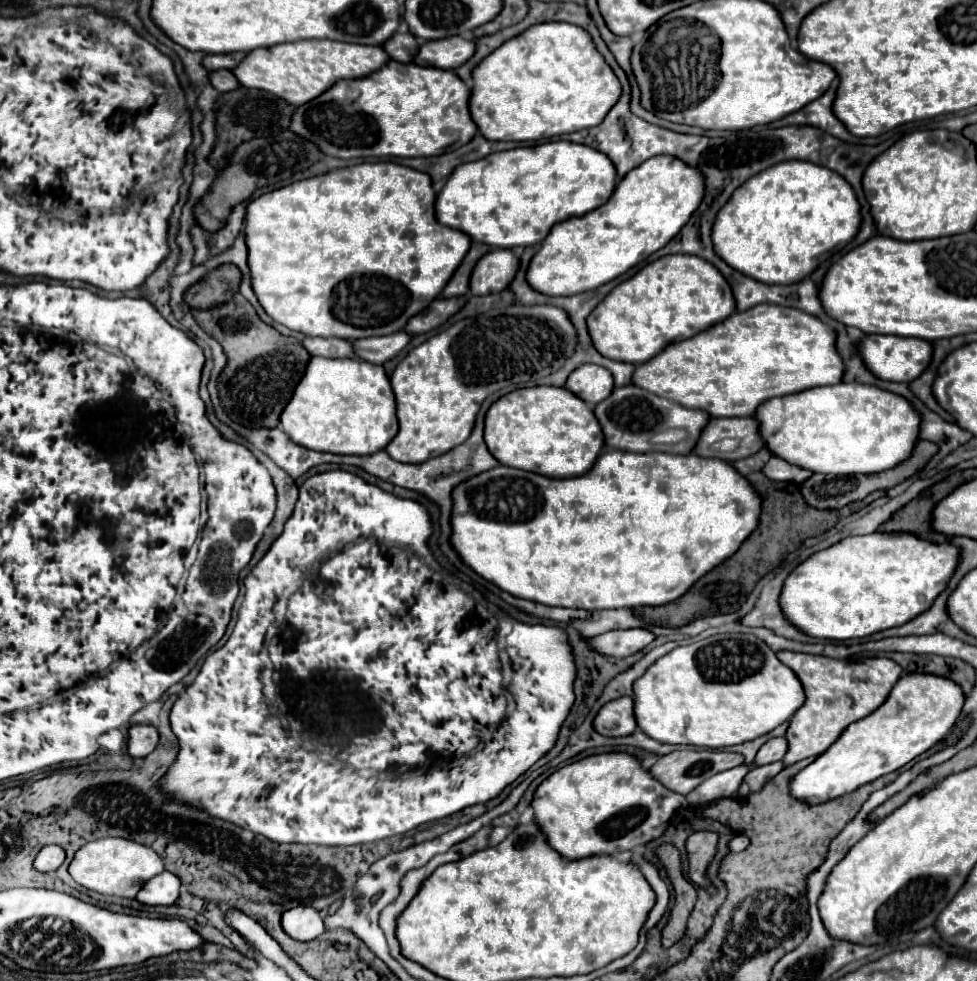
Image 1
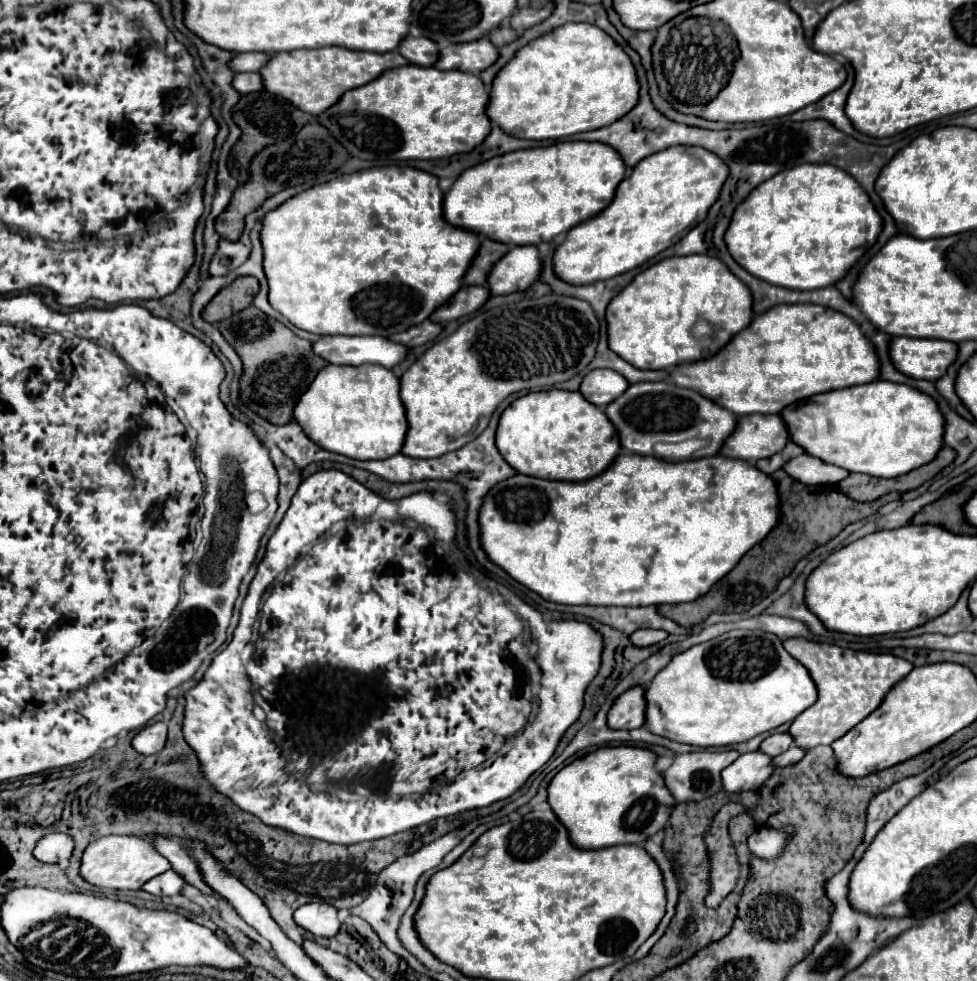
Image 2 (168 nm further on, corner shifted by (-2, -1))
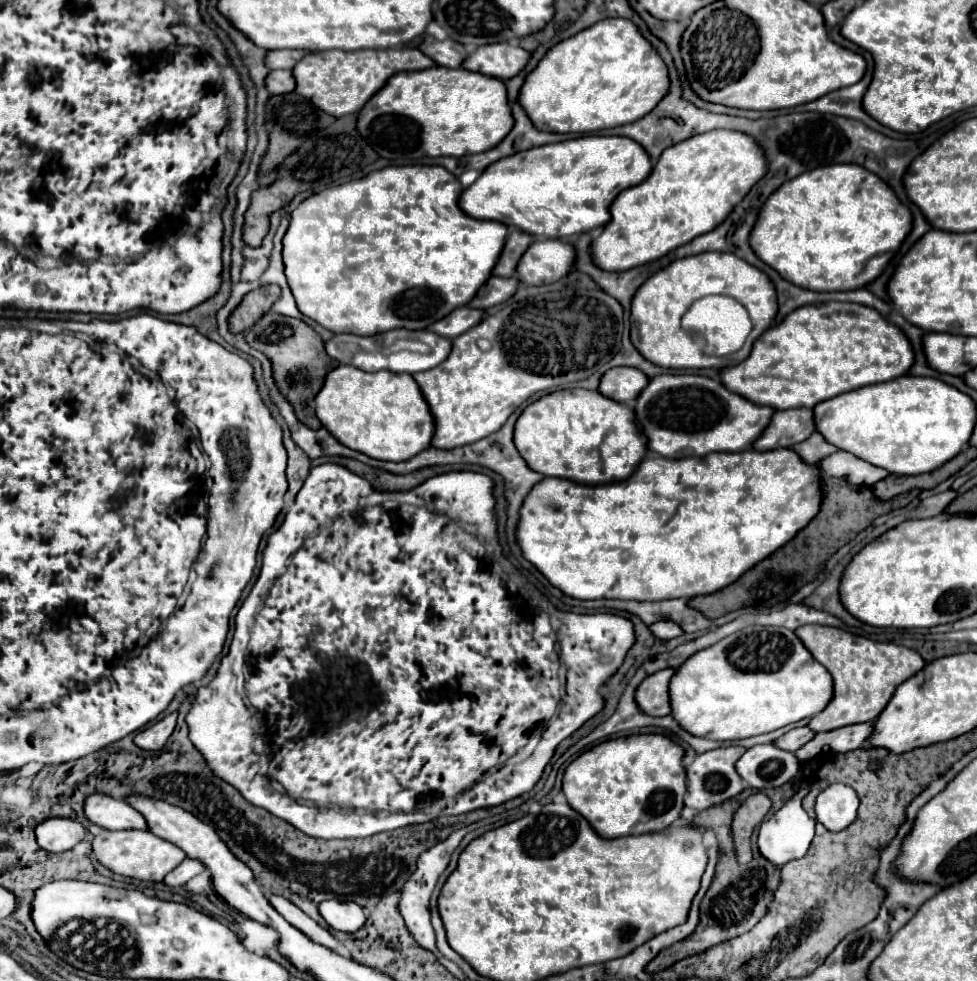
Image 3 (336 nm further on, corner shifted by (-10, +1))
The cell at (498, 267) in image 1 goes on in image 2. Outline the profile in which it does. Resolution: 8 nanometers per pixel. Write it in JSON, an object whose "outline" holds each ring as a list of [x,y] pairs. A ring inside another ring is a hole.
{"outline":[[[534,245],[528,247],[512,247],[502,259],[498,259],[488,273],[486,285],[490,295],[504,295],[524,291],[532,281],[538,279],[540,273],[540,257]]]}

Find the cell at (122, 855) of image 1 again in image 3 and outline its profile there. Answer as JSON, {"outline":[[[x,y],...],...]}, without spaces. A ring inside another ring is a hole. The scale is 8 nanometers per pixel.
{"outline":[[[102,829],[92,841],[92,849],[94,849],[96,859],[104,867],[112,869],[114,873],[142,879],[142,881],[162,881],[166,877],[166,873],[170,873],[174,867],[178,867],[186,857],[184,851],[178,849],[176,845],[172,845],[170,841],[164,841],[164,839],[156,837],[154,833],[142,831],[142,829],[126,829],[126,831]]]}

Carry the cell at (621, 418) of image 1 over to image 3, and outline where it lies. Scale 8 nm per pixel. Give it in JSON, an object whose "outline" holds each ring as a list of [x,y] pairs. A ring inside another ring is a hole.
{"outline":[[[680,373],[656,375],[634,403],[638,421],[644,425],[648,449],[662,457],[676,457],[682,449],[704,457],[714,451],[746,451],[762,435],[776,409],[742,401],[738,393],[728,391],[722,381]]]}

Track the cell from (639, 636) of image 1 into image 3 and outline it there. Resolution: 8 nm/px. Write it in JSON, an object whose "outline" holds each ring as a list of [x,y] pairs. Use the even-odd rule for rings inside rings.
{"outline":[[[658,621],[658,623],[650,625],[650,631],[658,639],[674,639],[684,633],[684,631],[680,631],[680,625],[674,625],[674,621]]]}

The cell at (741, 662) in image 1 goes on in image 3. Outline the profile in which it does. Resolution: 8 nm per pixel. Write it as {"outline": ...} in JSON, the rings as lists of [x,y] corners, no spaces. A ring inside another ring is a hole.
{"outline":[[[746,627],[684,661],[670,681],[672,717],[688,733],[736,741],[818,715],[832,699],[832,675],[786,627]]]}

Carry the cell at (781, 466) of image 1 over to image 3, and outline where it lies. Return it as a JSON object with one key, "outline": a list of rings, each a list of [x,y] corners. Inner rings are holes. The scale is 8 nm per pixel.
{"outline":[[[846,451],[832,453],[816,465],[828,477],[842,477],[852,485],[866,485],[866,487],[872,487],[872,485],[876,485],[876,481],[882,481],[882,477],[890,475],[886,469],[880,469]]]}

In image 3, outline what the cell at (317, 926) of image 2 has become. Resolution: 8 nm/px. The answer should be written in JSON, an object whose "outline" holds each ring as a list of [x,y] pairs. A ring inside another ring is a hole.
{"outline":[[[338,899],[324,901],[320,905],[320,913],[330,927],[344,933],[352,933],[360,929],[360,925],[364,925],[366,921],[364,909],[352,901],[338,901]]]}

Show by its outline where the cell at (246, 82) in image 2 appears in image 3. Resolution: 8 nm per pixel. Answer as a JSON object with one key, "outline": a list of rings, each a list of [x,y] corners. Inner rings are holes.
{"outline":[[[272,71],[266,77],[266,85],[272,95],[284,95],[284,93],[292,93],[296,89],[292,71]]]}

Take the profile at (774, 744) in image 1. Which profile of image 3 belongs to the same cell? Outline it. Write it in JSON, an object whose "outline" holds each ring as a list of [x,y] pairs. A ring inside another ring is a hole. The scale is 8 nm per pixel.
{"outline":[[[798,727],[798,729],[790,729],[788,733],[784,733],[776,745],[784,751],[798,751],[800,747],[806,745],[806,741],[810,741],[816,733],[810,727]]]}

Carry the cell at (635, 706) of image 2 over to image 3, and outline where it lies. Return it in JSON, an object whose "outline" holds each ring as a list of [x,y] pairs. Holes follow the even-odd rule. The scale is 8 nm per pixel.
{"outline":[[[662,669],[654,675],[648,675],[640,687],[636,689],[636,701],[640,709],[648,715],[660,717],[660,715],[670,715],[670,691],[668,683],[676,669]]]}

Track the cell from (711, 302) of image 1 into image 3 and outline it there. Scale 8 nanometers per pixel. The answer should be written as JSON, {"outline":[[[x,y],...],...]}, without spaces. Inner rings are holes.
{"outline":[[[710,251],[710,253],[686,257],[686,259],[676,259],[668,267],[654,273],[638,289],[632,301],[630,337],[636,349],[648,361],[660,367],[666,367],[666,369],[710,369],[710,367],[724,369],[724,367],[738,365],[740,361],[744,361],[750,355],[754,341],[772,325],[776,317],[776,309],[778,309],[776,289],[768,275],[764,275],[760,269],[756,269],[754,265],[748,265],[744,259],[736,255]],[[704,295],[730,295],[748,309],[754,329],[748,335],[746,345],[740,351],[736,351],[734,355],[728,355],[728,357],[706,355],[704,343],[694,343],[694,339],[688,333],[684,333],[684,329],[680,327],[682,315],[688,311],[688,307],[696,299]]]}

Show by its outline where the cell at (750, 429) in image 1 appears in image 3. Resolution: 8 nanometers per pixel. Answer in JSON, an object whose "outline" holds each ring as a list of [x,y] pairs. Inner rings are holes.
{"outline":[[[812,409],[776,411],[768,429],[754,443],[756,451],[770,451],[778,447],[792,447],[808,439],[816,431]]]}

